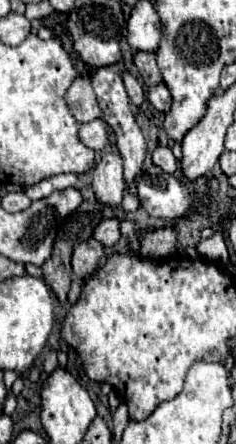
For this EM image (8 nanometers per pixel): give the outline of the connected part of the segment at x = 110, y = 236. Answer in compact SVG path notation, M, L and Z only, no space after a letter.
M107 218L103 222L99 222L99 226L93 230L93 238L97 242L101 242L103 246L113 246L117 244L121 232L119 232L119 220L115 218Z

